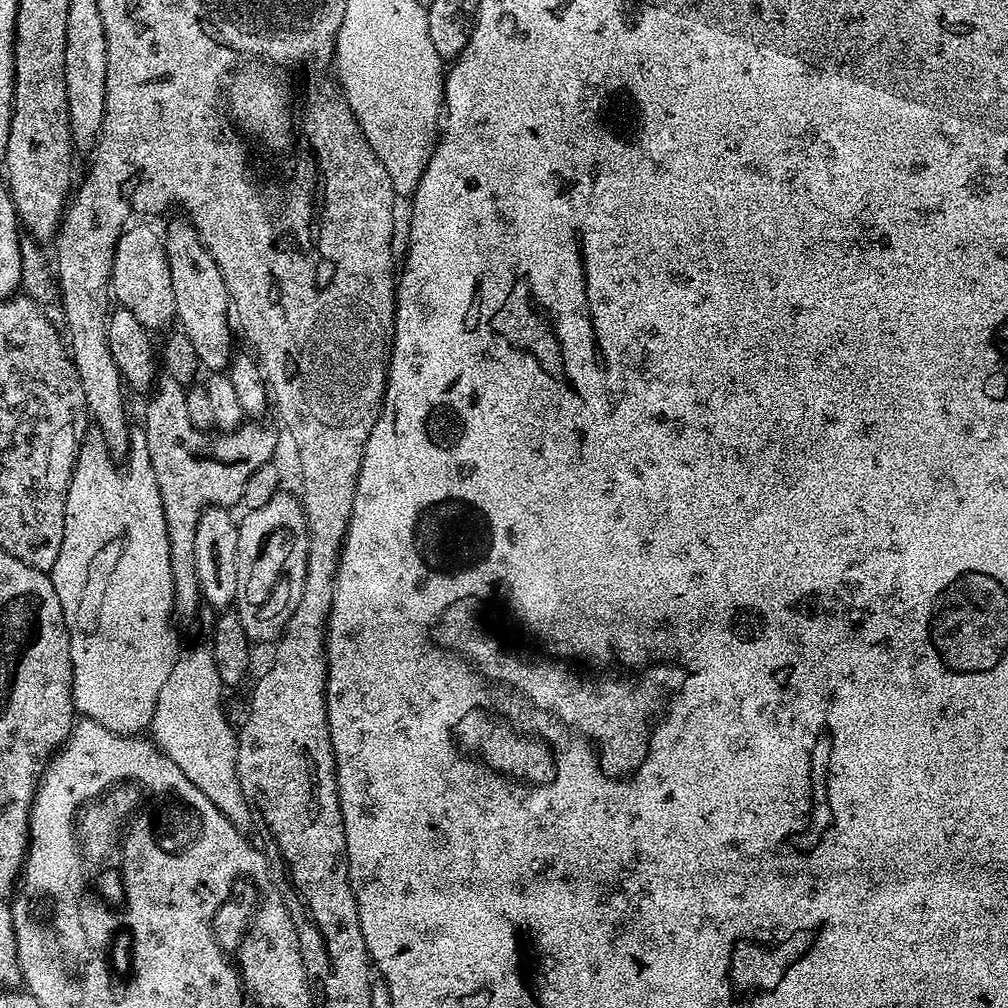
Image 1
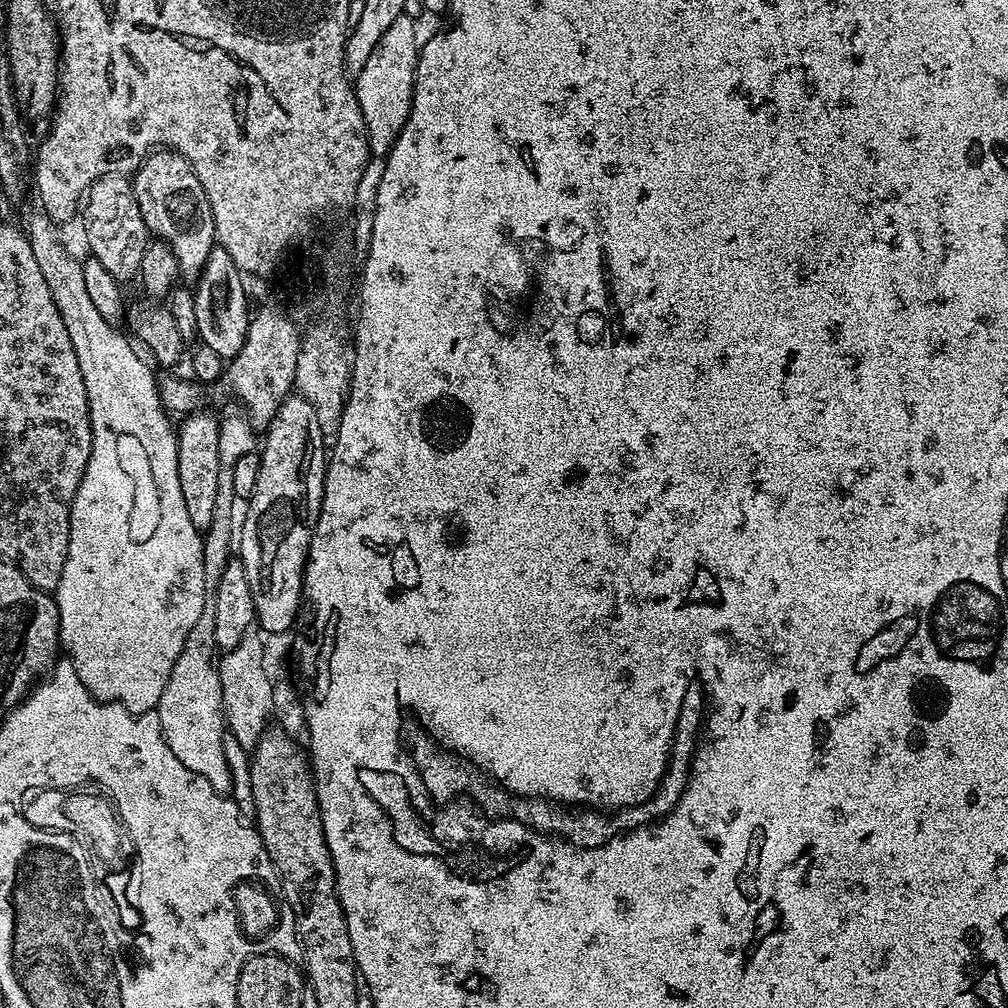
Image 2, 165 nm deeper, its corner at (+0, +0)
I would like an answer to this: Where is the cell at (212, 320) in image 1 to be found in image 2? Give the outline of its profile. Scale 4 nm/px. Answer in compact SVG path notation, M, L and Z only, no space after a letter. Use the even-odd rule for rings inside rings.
M153 150L148 153L143 164L136 169L131 177L132 193L138 202L138 210L142 210L142 222L146 222L149 233L155 239L164 240L174 250L178 258L180 276L189 282L199 280L206 266L206 258L210 258L210 250L217 247L214 214L210 210L210 202L206 198L206 190L202 190L202 182L194 174L190 162L184 156L179 156L175 150Z

